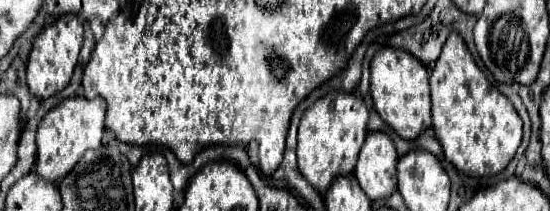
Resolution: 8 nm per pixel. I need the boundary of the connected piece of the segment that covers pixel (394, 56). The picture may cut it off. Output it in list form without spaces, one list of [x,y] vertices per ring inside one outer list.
[[[383,47],[371,61],[371,97],[379,117],[403,139],[415,139],[431,125],[431,99],[429,99],[429,71],[407,51]]]

